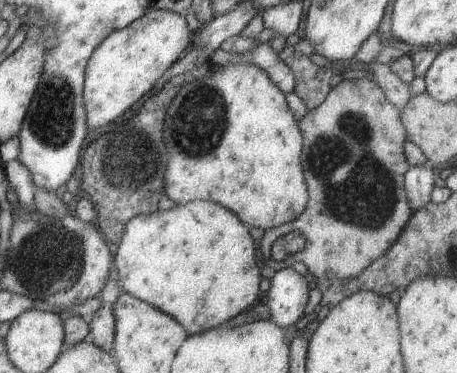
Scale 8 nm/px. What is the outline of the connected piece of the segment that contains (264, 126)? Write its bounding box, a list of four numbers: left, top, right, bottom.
[162,64,308,230]

